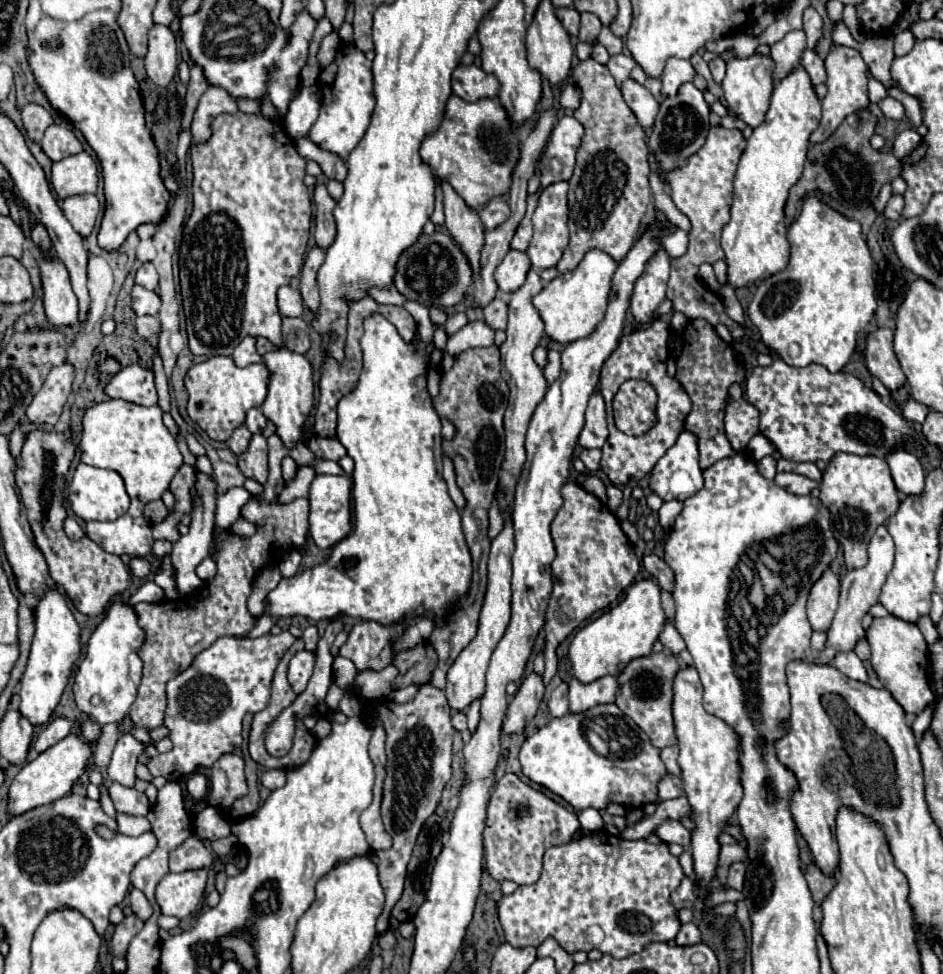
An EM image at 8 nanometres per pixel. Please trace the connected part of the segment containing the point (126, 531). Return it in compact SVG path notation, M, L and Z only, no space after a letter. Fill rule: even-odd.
M132 498L124 516L114 522L86 522L86 536L110 554L148 556L154 544L152 524L144 518L144 502Z

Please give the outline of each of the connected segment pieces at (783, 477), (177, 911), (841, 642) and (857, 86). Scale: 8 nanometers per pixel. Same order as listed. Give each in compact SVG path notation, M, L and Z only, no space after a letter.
M794 472L776 474L774 482L776 482L780 488L784 488L784 490L788 490L788 492L792 492L792 494L810 494L810 490L814 490L814 488L818 486L814 480L810 480L810 478L802 476L802 474L794 474Z
M206 870L166 874L156 886L156 902L162 914L186 918L196 912L206 888Z
M880 526L876 530L876 534L872 536L870 544L868 544L868 564L856 570L846 572L846 576L842 578L842 588L840 588L840 606L836 610L836 616L832 620L832 626L828 630L828 642L826 648L820 652L818 656L818 664L830 664L830 660L836 656L836 652L840 650L852 650L854 644L864 638L864 628L860 624L862 616L878 602L880 598L880 590L884 586L884 580L888 578L888 572L892 570L894 564L894 540L888 532L886 526Z
M832 46L828 58L826 58L826 86L828 86L828 94L822 100L822 118L820 118L820 126L816 128L816 132L810 136L810 146L820 144L824 140L828 140L828 136L832 136L832 132L840 126L840 122L858 112L860 108L868 108L870 100L868 100L868 78L864 74L862 68L862 56L858 50L854 48L846 48L846 46Z

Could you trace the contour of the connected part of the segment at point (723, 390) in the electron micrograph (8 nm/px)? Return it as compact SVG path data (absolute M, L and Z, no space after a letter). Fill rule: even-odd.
M690 320L690 324L684 330L684 350L676 362L678 372L676 378L688 392L692 400L692 410L686 416L686 430L694 432L698 436L698 448L700 448L700 468L706 470L718 460L730 456L734 450L730 444L726 444L726 436L722 430L724 424L724 412L728 404L728 386L732 382L744 380L744 364L736 360L736 352L732 344L726 344L716 330L706 320Z

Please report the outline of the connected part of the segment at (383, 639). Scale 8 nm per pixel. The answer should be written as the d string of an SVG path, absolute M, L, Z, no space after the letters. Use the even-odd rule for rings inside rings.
M358 622L348 634L346 644L340 648L340 656L350 658L358 670L380 670L394 660L392 642L402 630L404 622L388 628L378 622Z

